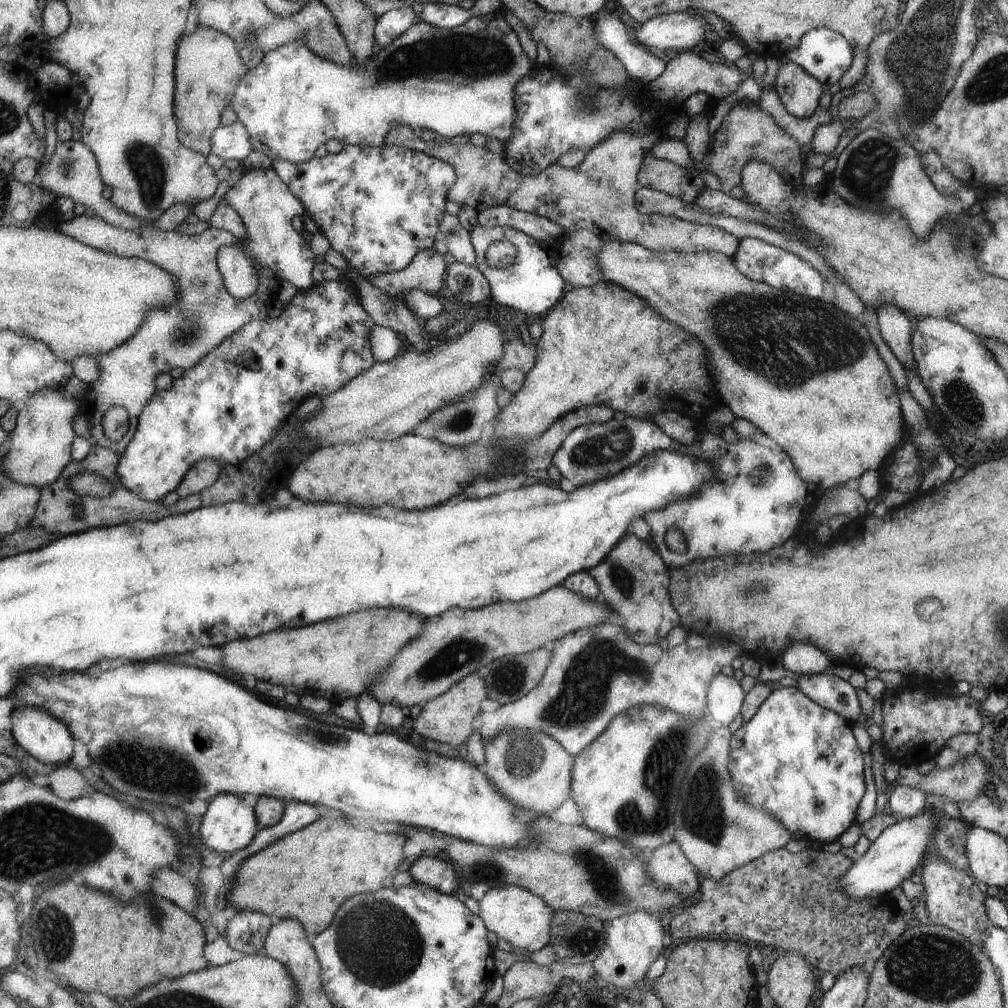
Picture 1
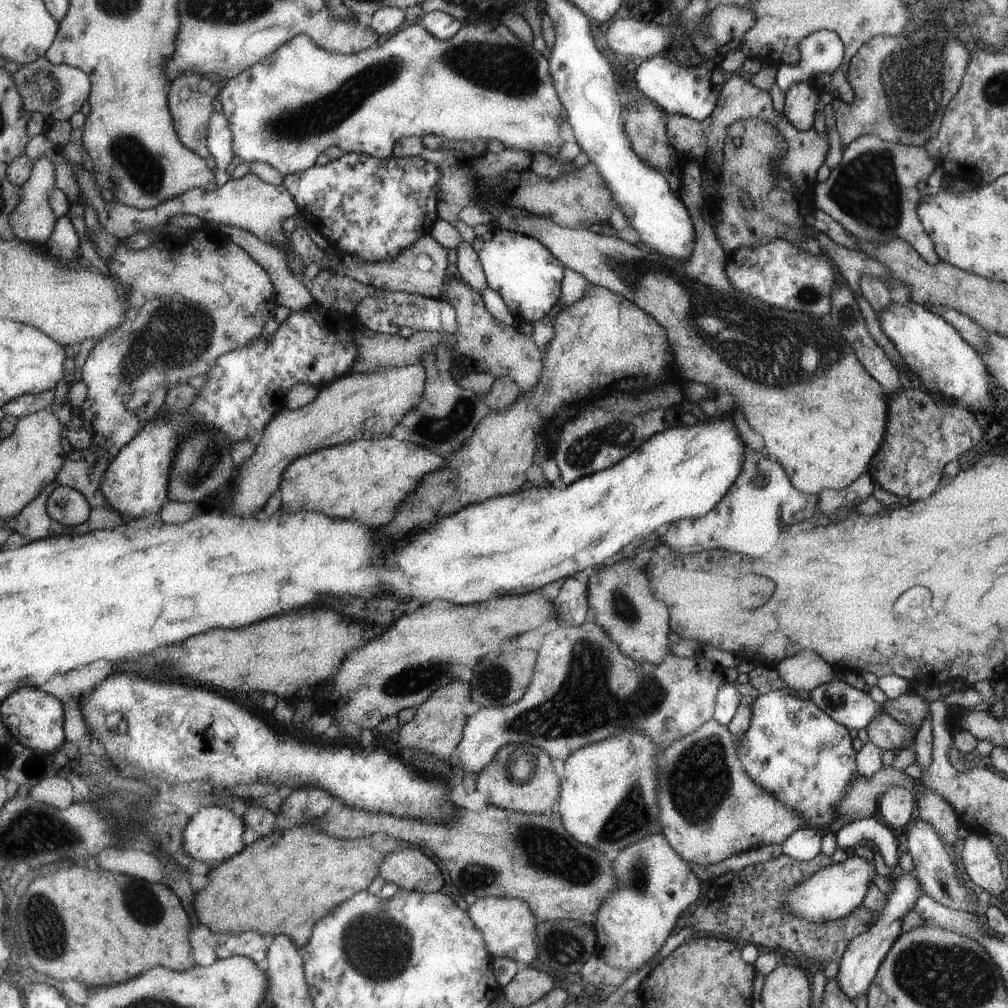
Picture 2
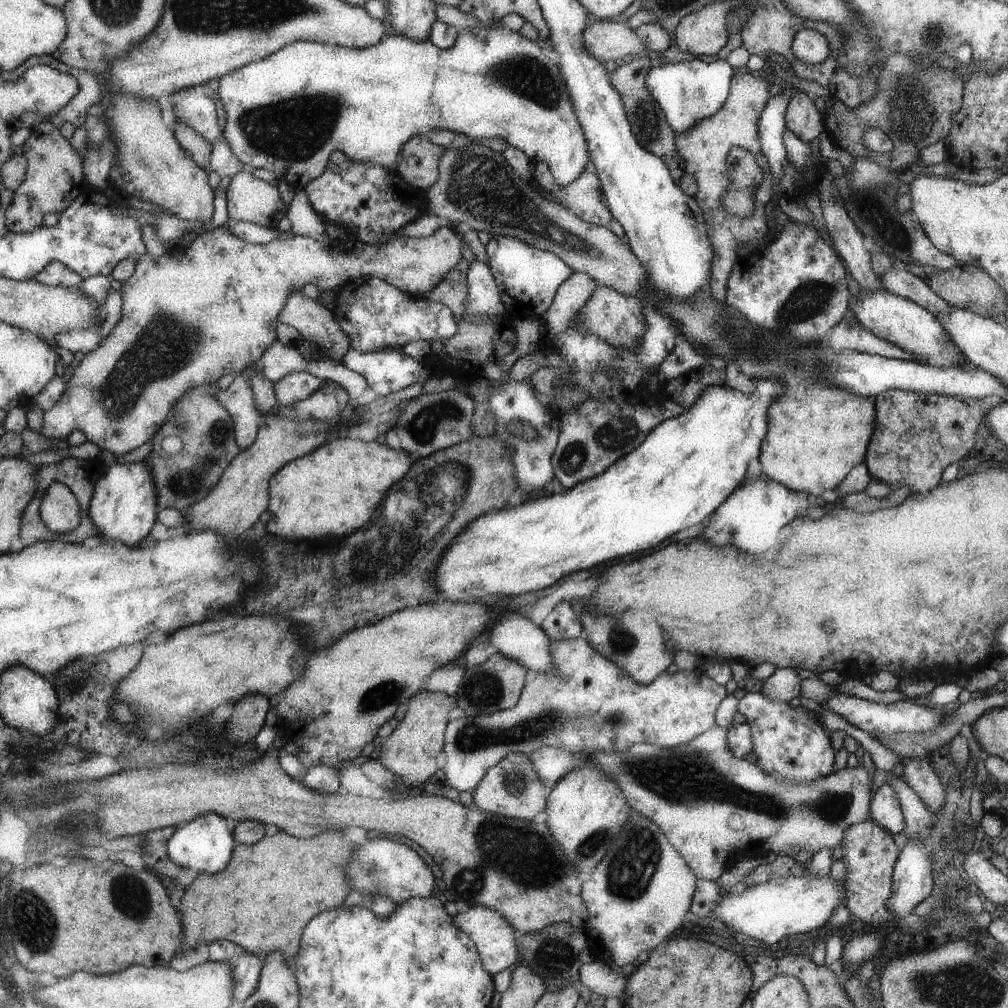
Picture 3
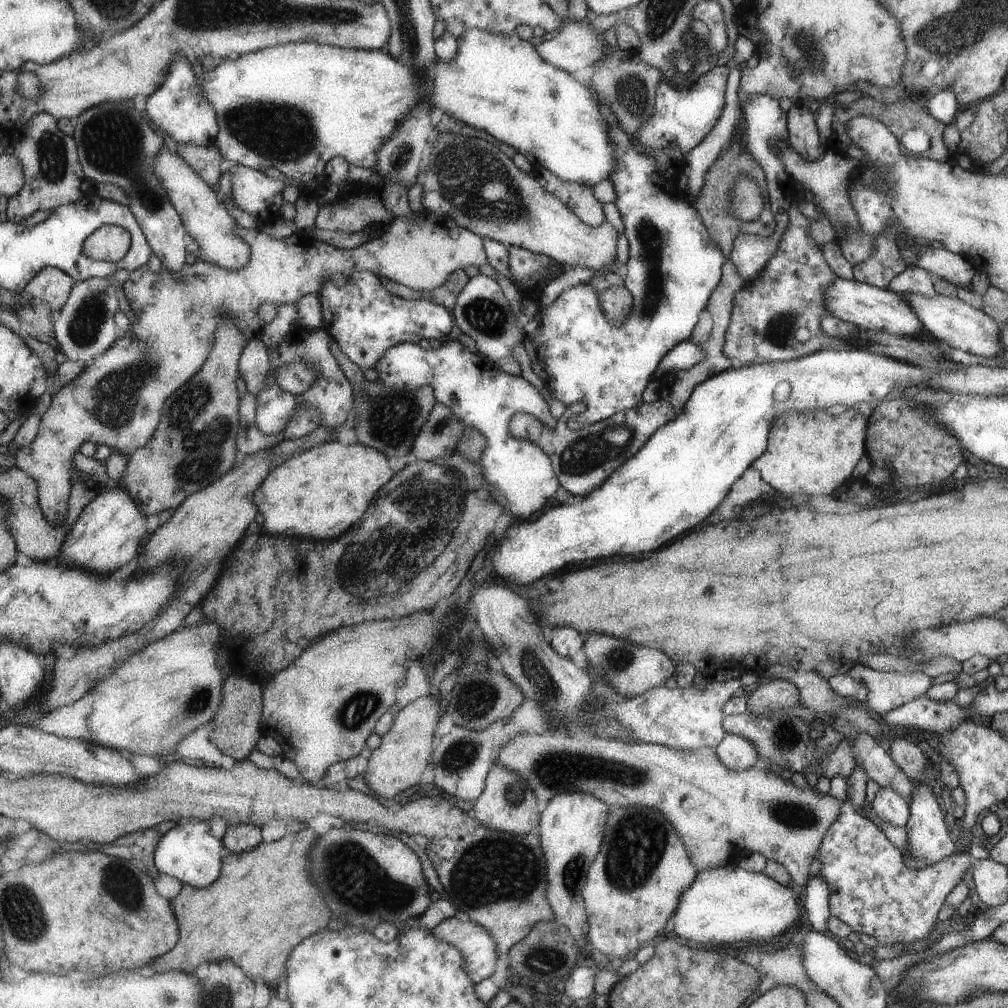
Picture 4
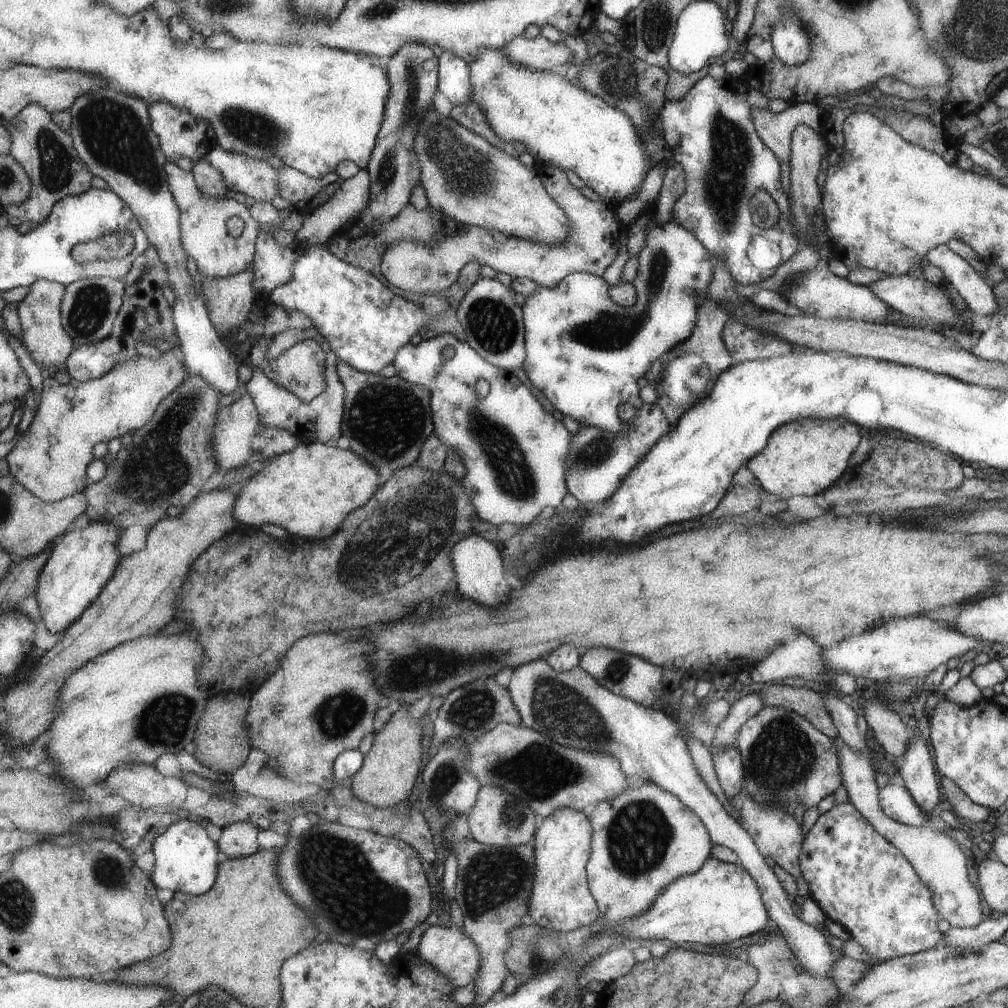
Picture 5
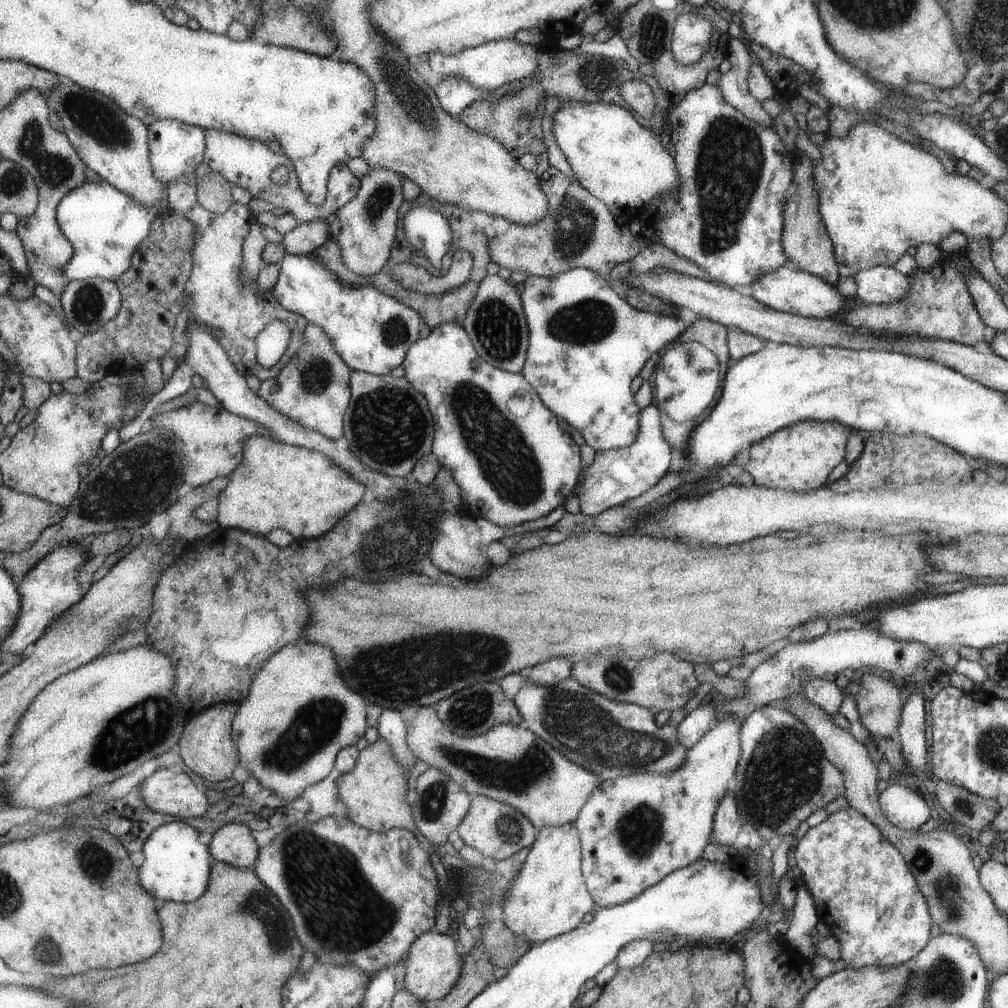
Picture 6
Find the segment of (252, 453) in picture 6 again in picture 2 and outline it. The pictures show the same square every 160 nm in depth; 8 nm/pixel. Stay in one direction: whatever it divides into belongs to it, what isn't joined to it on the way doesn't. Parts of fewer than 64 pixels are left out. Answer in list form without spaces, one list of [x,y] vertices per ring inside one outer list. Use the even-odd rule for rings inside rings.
[[[391,436],[369,440],[357,439],[353,442],[331,445],[300,456],[283,471],[279,483],[280,506],[285,513],[297,510],[313,510],[323,514],[327,512],[327,516],[347,516],[355,520],[367,520],[367,524],[375,524],[377,528],[393,518],[397,506],[415,492],[427,474],[445,467],[447,459],[448,457],[441,456],[419,444],[413,444],[409,440],[397,440]]]

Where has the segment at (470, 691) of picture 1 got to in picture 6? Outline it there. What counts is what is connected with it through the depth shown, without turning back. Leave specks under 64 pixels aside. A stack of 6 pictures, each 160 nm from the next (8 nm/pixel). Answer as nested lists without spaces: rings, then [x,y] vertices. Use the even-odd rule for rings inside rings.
[[[378,737],[358,752],[355,766],[336,780],[338,799],[346,806],[346,817],[370,831],[384,831],[391,827],[416,831],[409,804],[405,802],[405,770],[396,761],[389,742]]]

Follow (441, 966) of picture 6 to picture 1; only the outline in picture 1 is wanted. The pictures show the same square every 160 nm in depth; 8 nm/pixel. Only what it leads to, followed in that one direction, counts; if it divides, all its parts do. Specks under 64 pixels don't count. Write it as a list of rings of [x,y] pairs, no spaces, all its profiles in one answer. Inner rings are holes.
[[[504,885],[485,892],[478,901],[480,912],[478,916],[486,922],[487,928],[496,937],[505,939],[512,947],[522,949],[525,954],[537,951],[546,946],[550,940],[550,925],[554,910],[535,893],[518,885]]]

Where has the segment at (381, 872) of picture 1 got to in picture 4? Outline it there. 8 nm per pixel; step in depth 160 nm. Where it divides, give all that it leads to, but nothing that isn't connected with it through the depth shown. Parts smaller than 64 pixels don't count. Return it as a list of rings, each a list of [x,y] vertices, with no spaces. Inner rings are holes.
[[[299,825],[293,833],[283,835],[273,842],[262,841],[251,850],[231,853],[223,857],[222,874],[215,884],[207,888],[193,888],[185,885],[174,898],[172,906],[180,926],[179,942],[167,954],[155,960],[153,972],[179,971],[195,973],[199,964],[209,960],[231,960],[253,980],[260,976],[265,985],[277,986],[277,980],[286,976],[286,963],[293,948],[303,938],[323,929],[329,922],[329,908],[325,906],[317,886],[309,876],[307,852],[314,848],[318,834],[311,827]]]

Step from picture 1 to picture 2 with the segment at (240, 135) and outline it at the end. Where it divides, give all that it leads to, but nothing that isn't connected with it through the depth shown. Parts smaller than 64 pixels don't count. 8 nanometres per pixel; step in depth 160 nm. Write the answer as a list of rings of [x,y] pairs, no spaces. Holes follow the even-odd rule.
[[[213,112],[207,126],[206,144],[215,160],[217,168],[215,176],[219,176],[219,186],[221,186],[230,179],[225,169],[234,155],[231,146],[232,134],[228,120],[221,113]]]

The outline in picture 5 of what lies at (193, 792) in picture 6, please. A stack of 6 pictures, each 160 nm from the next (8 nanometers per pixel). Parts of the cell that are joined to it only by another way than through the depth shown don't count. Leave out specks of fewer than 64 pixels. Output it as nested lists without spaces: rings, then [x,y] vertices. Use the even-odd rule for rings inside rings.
[[[139,763],[124,764],[122,767],[116,768],[104,781],[100,782],[100,786],[113,794],[122,796],[125,800],[133,803],[135,807],[146,811],[153,806],[172,806],[172,813],[177,813],[173,806],[183,804],[189,794],[189,786],[185,784],[183,779],[164,776],[154,765]]]

